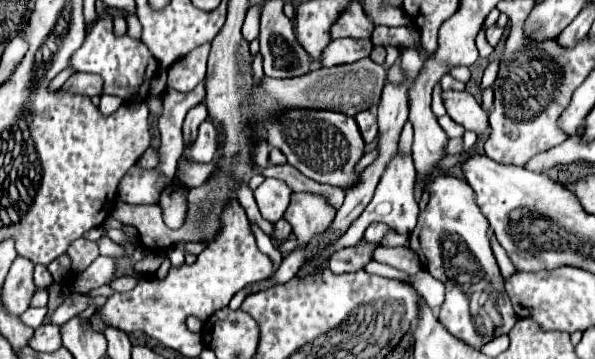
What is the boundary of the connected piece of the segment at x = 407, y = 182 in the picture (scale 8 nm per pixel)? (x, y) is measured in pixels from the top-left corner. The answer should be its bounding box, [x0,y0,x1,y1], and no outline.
[318,151,419,260]

